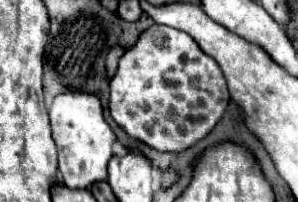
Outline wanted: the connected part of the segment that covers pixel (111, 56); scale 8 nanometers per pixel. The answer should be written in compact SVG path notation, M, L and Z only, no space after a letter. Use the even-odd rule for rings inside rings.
M112 46L112 48L110 48L110 52L108 52L108 56L106 56L106 74L108 74L108 78L114 76L116 66L118 66L118 60L120 60L120 56L122 56L124 52L126 52L126 50L124 50L122 46Z

